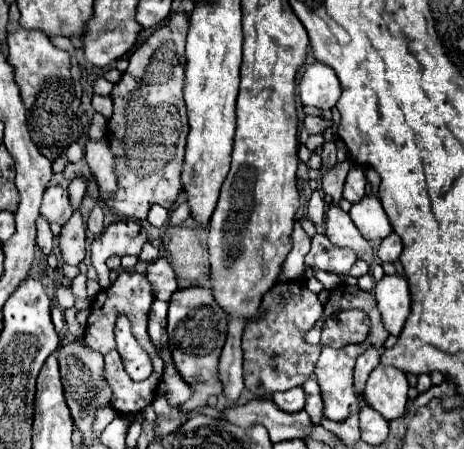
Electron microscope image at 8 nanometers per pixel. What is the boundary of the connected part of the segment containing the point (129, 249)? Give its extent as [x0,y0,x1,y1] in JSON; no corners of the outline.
[91,219,147,289]

